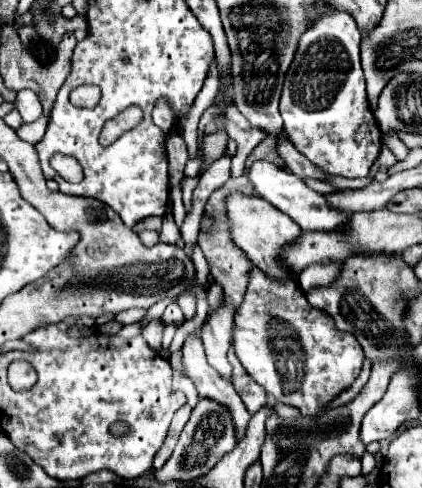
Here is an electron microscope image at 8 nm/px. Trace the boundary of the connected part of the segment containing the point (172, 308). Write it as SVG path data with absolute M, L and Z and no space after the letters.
M173 303L173 305L167 305L167 311L165 311L165 315L163 315L163 321L165 321L165 325L169 325L169 323L181 325L181 323L185 321L185 317L183 317L179 305L175 305L175 303Z

